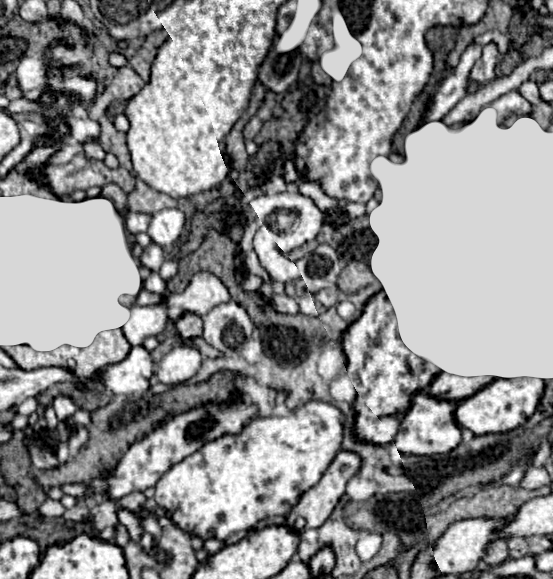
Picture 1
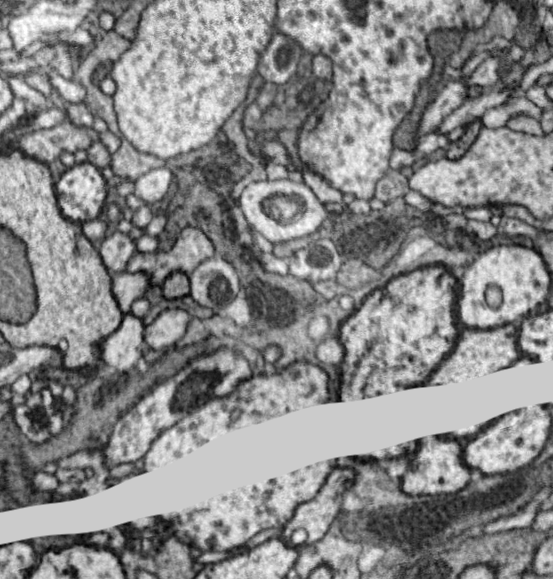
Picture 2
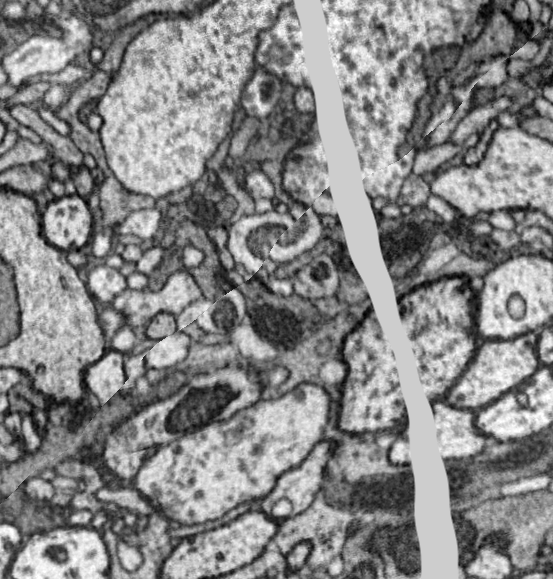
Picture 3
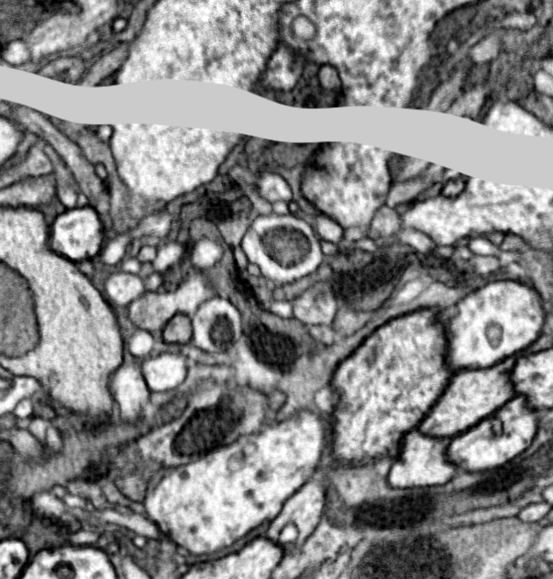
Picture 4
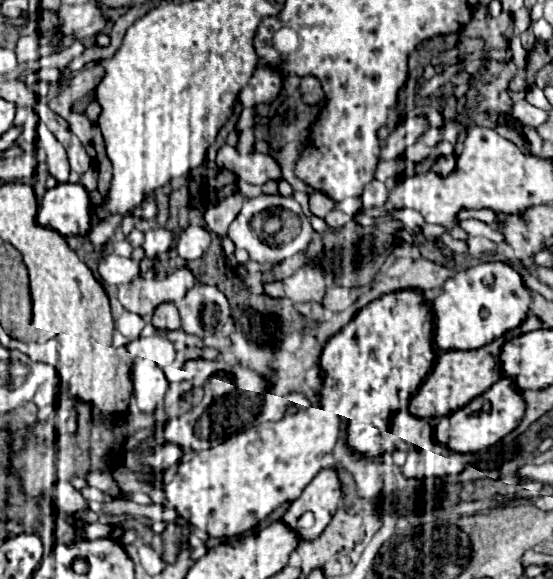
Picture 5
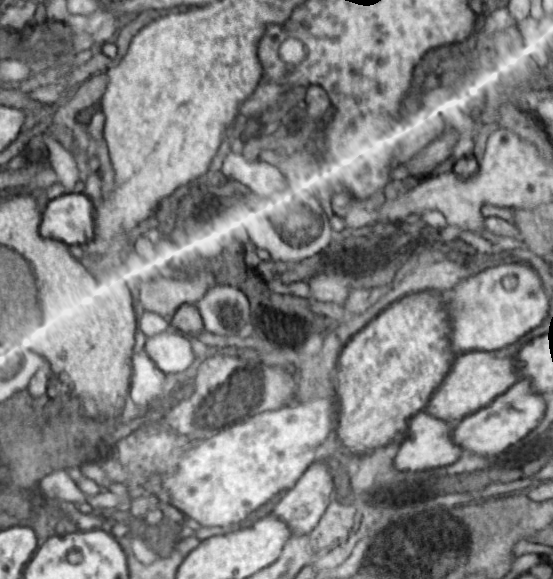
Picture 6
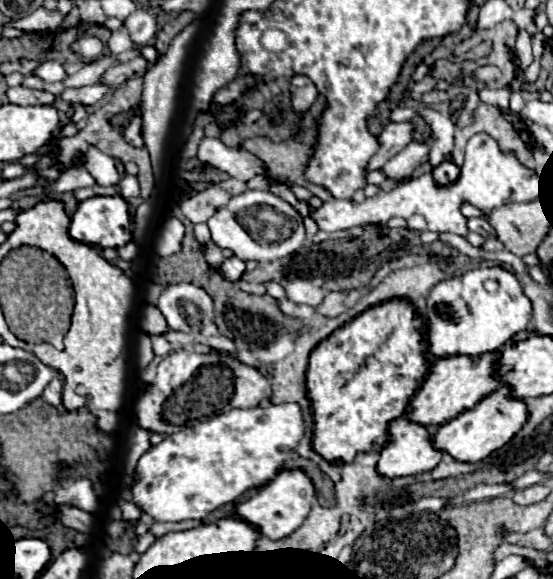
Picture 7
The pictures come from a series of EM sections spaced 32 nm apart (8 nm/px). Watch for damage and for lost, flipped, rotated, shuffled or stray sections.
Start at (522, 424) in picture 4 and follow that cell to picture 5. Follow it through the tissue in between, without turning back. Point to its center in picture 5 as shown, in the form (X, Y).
(470, 430)

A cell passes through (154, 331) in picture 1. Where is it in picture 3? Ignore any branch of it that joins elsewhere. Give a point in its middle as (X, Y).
(111, 322)

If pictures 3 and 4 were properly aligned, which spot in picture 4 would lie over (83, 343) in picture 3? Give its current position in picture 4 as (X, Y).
(101, 350)

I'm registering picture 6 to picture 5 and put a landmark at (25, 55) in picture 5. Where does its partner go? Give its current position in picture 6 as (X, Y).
(31, 64)

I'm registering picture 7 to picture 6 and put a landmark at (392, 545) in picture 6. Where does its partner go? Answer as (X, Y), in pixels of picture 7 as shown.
(379, 549)

